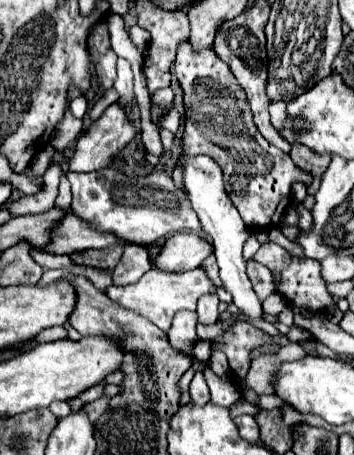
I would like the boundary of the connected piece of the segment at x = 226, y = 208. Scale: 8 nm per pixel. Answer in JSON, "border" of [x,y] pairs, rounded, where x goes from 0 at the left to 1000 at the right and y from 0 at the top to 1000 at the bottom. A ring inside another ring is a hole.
{"border":[[[551,343],[551,347],[528,352],[523,356],[523,413],[528,413],[528,426],[534,426],[540,453],[556,466],[573,501],[602,523],[630,633],[658,651],[658,668],[686,686],[692,699],[743,703],[749,686],[743,686],[737,659],[715,642],[715,624],[709,624],[709,615],[698,607],[698,585],[692,585],[698,576],[686,571],[686,532],[703,523],[709,510],[686,492],[675,466],[664,462],[664,453],[653,448],[653,440],[647,440],[647,431],[641,431],[641,422],[630,413],[624,369],[590,343]]]}

